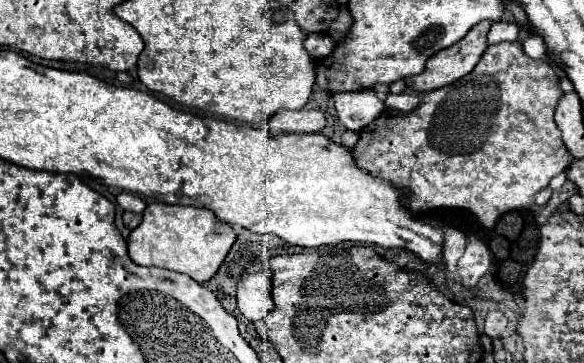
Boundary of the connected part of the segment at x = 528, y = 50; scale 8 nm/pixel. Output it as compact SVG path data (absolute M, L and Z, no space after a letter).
M529 36L525 42L523 42L523 50L529 58L535 58L535 60L541 60L545 58L545 42L539 38L539 36Z

